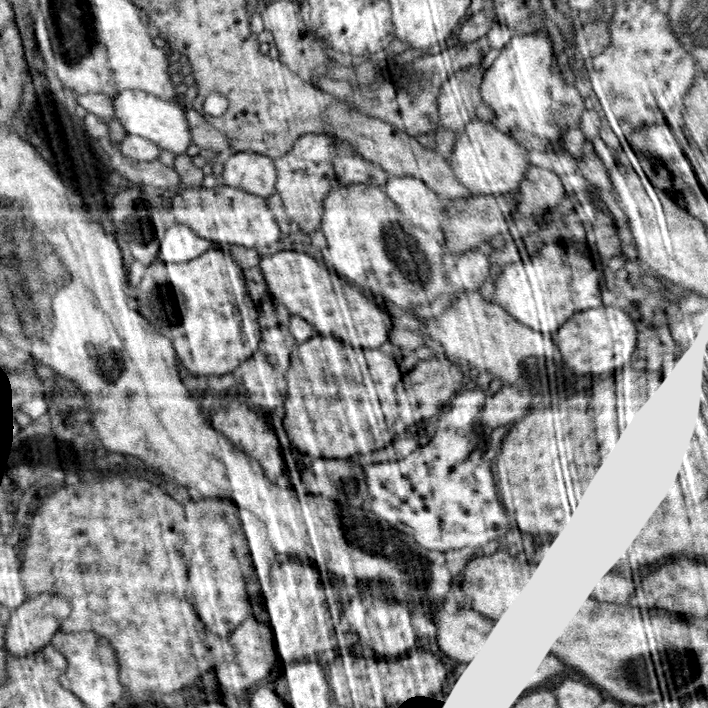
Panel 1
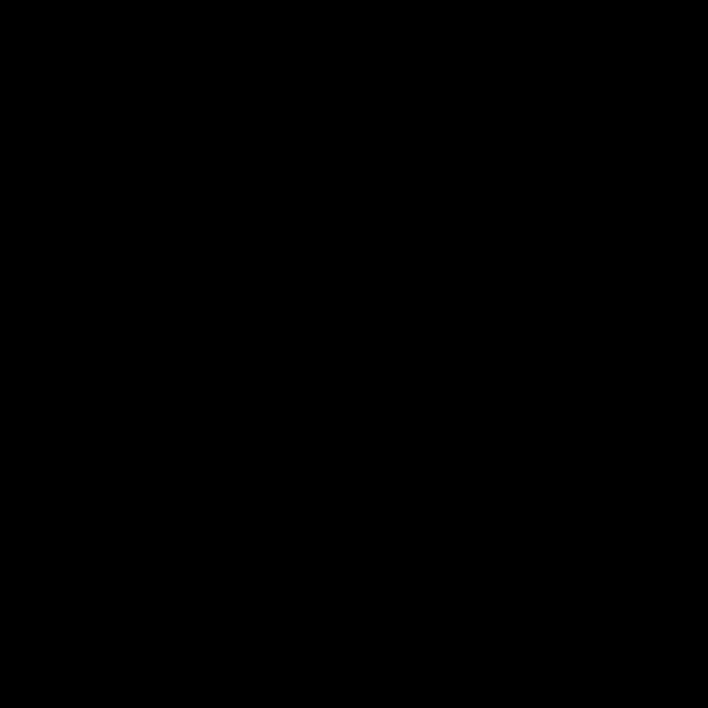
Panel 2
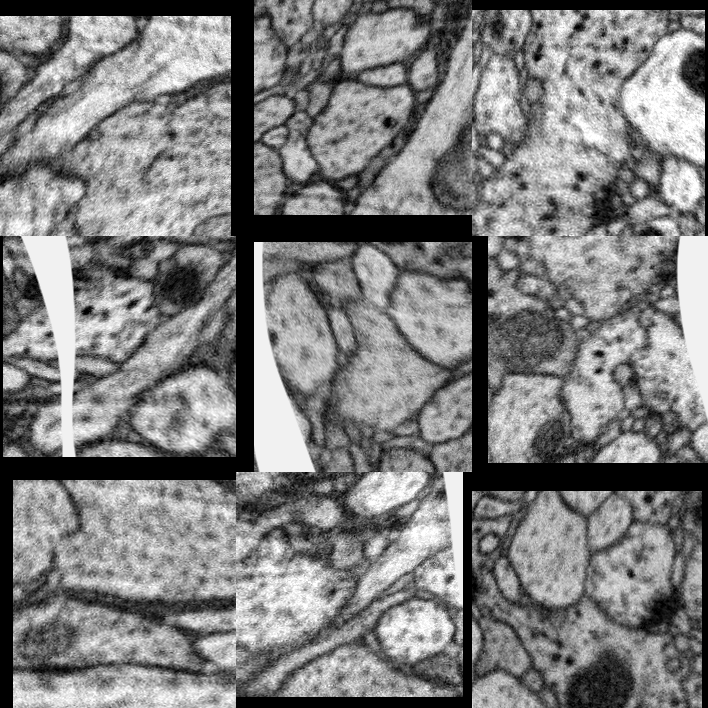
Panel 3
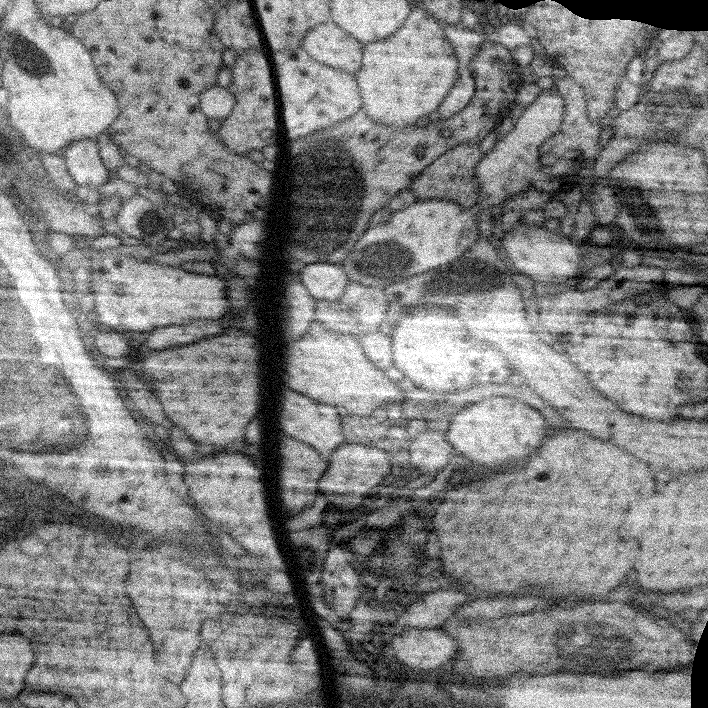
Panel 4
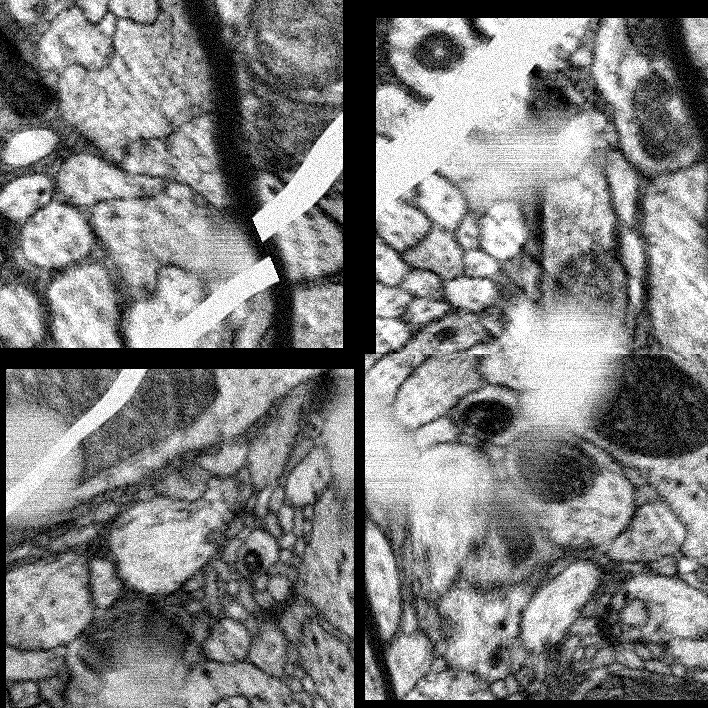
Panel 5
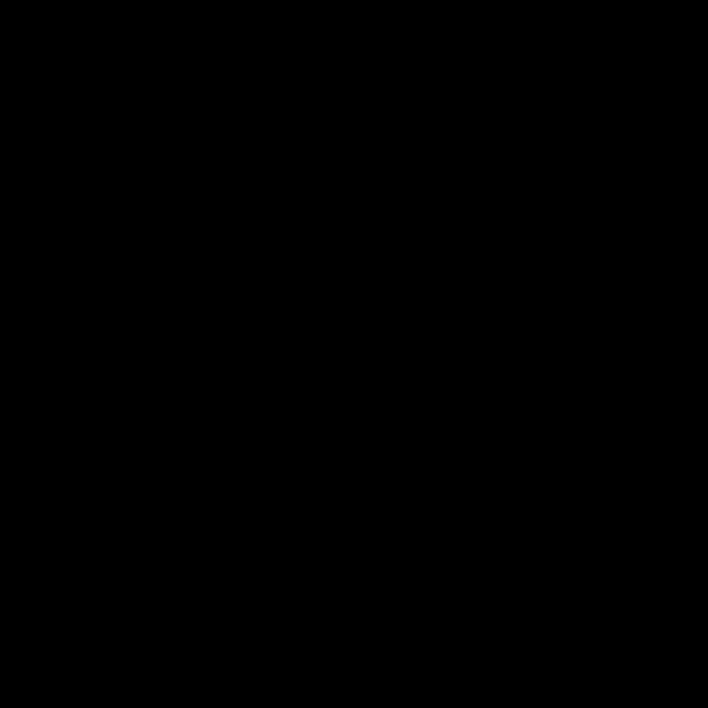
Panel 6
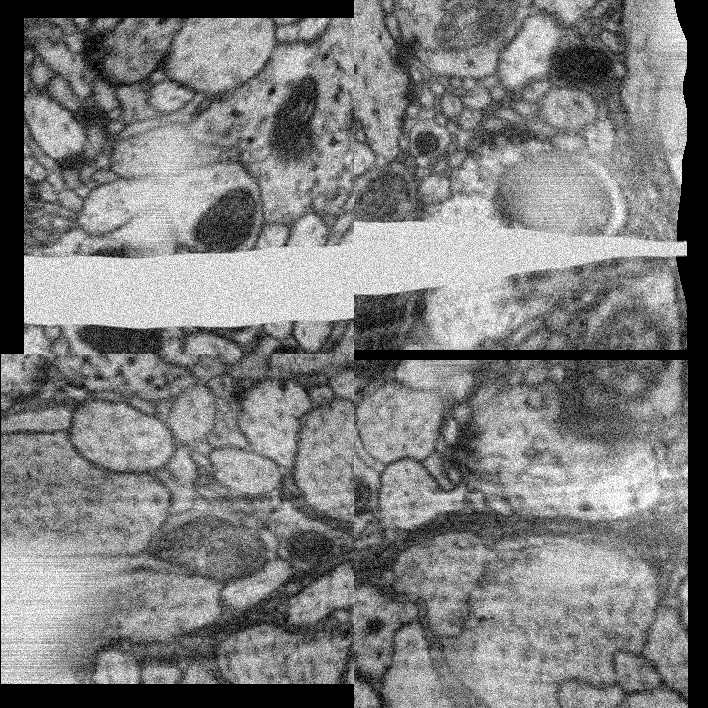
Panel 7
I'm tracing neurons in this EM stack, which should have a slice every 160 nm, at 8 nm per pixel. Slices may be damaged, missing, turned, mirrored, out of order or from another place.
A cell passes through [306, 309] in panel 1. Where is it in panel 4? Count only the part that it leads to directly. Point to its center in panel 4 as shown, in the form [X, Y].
[295, 414]

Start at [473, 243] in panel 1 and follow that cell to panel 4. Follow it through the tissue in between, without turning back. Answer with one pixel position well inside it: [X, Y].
[328, 368]

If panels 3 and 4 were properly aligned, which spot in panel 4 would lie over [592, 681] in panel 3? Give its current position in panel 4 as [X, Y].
[327, 207]

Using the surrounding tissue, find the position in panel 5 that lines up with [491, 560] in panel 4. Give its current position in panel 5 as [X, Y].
[664, 209]

